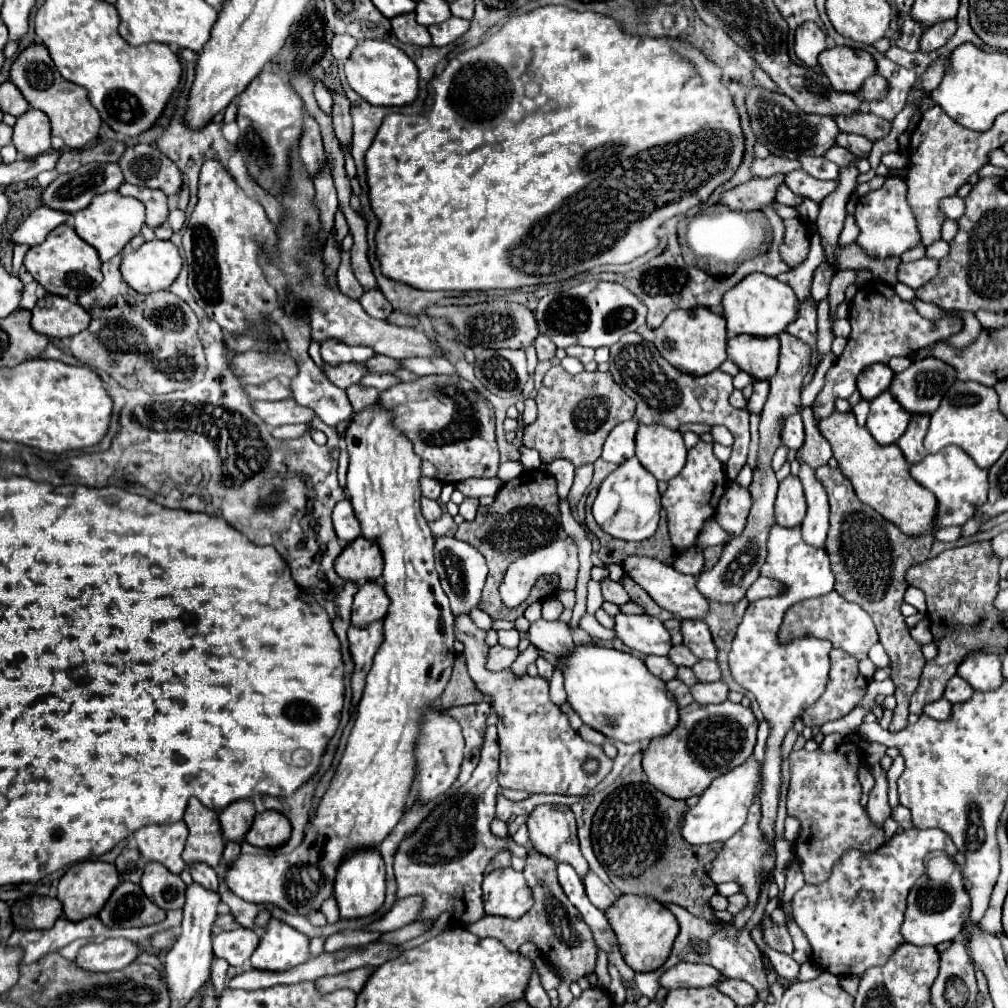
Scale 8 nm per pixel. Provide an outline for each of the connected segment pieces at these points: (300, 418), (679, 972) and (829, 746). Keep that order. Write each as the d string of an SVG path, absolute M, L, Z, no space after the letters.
M293 398L277 400L277 402L253 402L253 412L261 416L261 420L275 428L283 424L307 424L313 420L313 410L297 406Z
M681 962L669 970L665 970L659 978L659 986L665 990L675 988L705 988L715 986L721 974L709 964L691 964Z
M832 733L825 736L823 742L819 745L819 749L824 752L836 750L838 745L843 741L843 737L839 733Z

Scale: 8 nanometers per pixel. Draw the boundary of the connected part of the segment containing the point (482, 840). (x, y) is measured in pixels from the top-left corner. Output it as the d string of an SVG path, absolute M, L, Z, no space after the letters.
M489 726L485 734L485 746L481 750L481 762L475 768L469 782L465 782L455 794L437 804L431 814L409 832L397 846L395 852L395 880L397 880L397 900L419 894L423 898L423 908L417 920L433 922L443 912L449 912L451 920L467 926L479 920L483 912L481 882L485 866L503 850L525 858L527 846L517 844L511 836L499 838L489 830L495 818L495 798L499 794L499 746L497 728Z

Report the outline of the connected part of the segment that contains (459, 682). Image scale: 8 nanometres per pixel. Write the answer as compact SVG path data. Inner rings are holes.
M457 654L455 660L455 668L453 668L453 676L445 688L445 692L439 698L437 708L441 712L449 710L451 706L461 706L461 704L475 704L475 702L483 702L485 696L477 690L477 686L473 684L471 676L467 674L465 668L465 660L461 654Z

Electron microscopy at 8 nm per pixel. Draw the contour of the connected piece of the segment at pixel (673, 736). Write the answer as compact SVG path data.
M729 700L709 706L687 706L679 710L679 722L669 736L651 740L643 752L643 770L649 782L671 798L699 796L715 778L741 766L757 742L757 718L751 708L733 704Z

